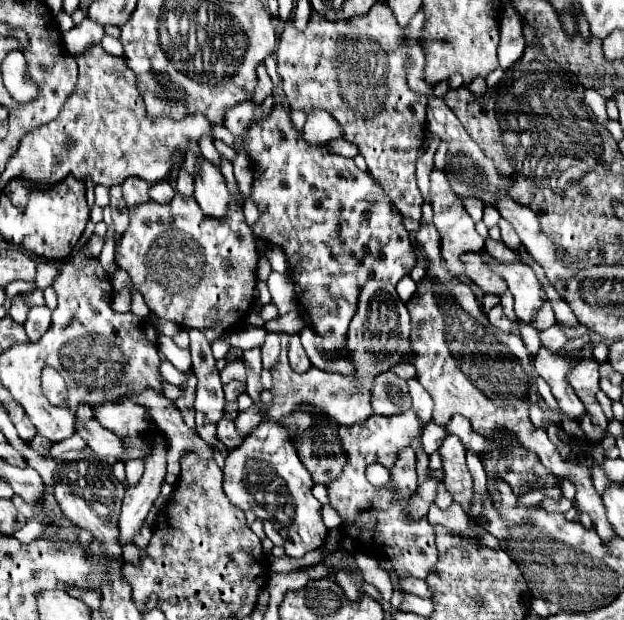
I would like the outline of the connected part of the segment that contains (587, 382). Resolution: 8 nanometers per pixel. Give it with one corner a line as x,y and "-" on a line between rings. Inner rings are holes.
584,345
582,349
582,359
580,359
580,365
570,371
568,375
568,381
570,385
574,387
574,391
578,393
580,401
584,403
592,423
600,425
602,429
606,429
606,417
600,409
600,403
596,399
596,393
598,393
598,363
592,359
592,345

